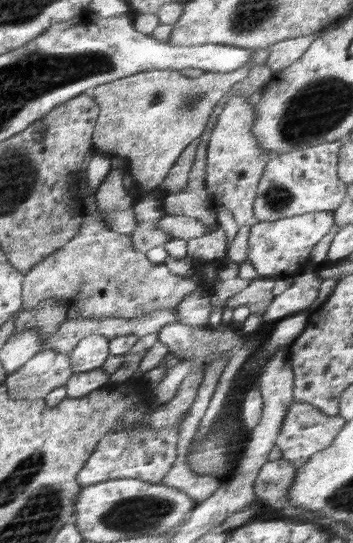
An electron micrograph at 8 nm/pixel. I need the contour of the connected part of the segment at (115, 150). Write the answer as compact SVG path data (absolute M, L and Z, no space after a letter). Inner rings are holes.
M246 64L246 66L230 72L205 71L198 78L187 77L179 70L154 69L135 74L127 79L100 85L94 92L101 108L99 124L95 130L95 150L111 158L115 156L128 158L132 162L130 173L136 178L142 195L159 190L159 185L170 174L171 168L178 162L179 156L206 130L216 104L219 104L219 101L231 91L232 87L238 86L248 78L250 69L251 66Z

